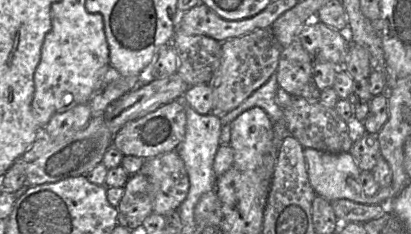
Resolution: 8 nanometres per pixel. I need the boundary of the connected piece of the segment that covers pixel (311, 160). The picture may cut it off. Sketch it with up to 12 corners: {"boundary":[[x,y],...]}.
{"boundary":[[303,152],[311,186],[328,201],[349,199],[387,207],[392,185],[374,196],[360,185],[350,152]]}

